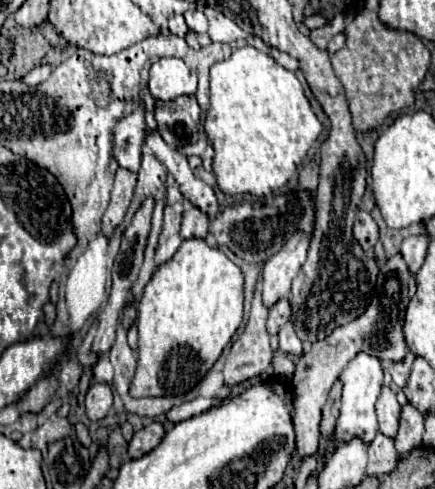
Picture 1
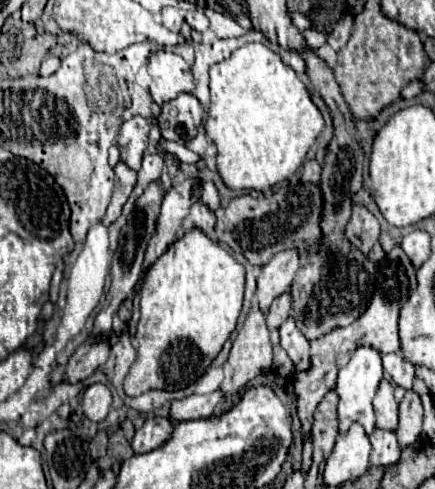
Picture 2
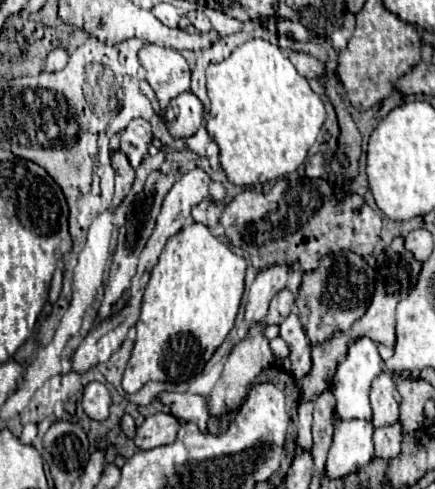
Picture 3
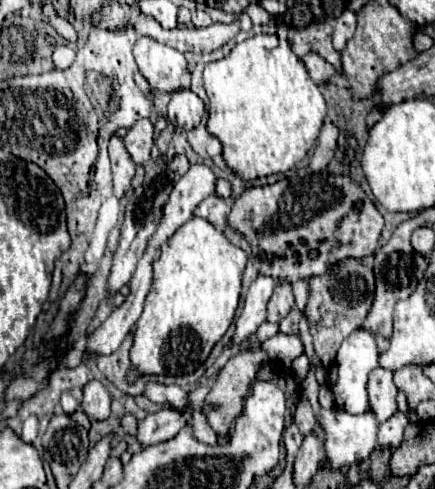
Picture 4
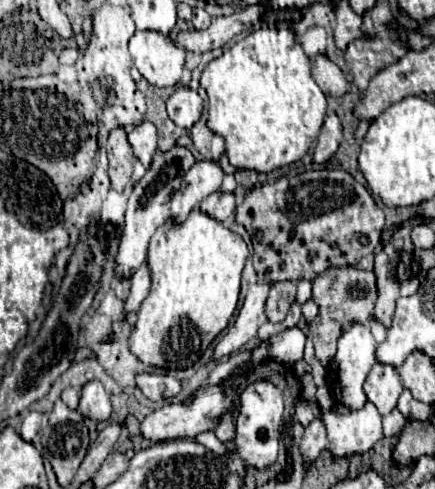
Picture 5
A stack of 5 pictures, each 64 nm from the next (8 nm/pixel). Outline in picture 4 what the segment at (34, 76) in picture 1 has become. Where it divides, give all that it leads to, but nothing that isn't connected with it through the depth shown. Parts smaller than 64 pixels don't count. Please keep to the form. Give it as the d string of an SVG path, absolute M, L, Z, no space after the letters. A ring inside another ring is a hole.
M58 46L52 54L52 61L56 68L68 68L74 61L76 53L67 46Z

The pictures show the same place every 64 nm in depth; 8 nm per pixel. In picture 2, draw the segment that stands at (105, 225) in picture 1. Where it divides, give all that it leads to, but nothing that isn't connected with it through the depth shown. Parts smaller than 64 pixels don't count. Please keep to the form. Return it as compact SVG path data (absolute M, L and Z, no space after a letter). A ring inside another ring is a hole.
M118 162L118 166L114 168L114 172L116 172L116 188L114 188L114 196L112 196L112 200L110 200L110 206L108 206L108 212L106 212L106 216L104 216L104 224L112 224L112 222L116 222L118 220L118 216L122 214L122 208L124 208L124 204L126 204L126 200L128 200L128 196L132 194L132 190L134 190L134 186L136 186L136 172L134 170L130 170L126 164L122 164L122 162Z

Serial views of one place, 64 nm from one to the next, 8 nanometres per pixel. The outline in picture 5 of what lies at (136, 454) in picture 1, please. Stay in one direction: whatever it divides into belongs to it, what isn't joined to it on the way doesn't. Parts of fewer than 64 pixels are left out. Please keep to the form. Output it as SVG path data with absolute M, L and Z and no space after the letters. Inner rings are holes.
M210 386L206 390L198 390L194 402L186 408L182 402L172 402L172 404L164 404L160 410L154 410L152 414L148 414L142 420L142 438L150 440L150 442L162 442L162 440L170 440L170 438L194 438L196 434L204 432L204 430L212 430L220 416L232 408L230 398L226 396L226 392L220 390L220 386Z

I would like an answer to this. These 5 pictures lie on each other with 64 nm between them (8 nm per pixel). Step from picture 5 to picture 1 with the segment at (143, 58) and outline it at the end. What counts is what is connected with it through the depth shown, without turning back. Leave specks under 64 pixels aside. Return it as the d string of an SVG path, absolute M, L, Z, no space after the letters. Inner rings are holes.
M160 58L150 68L150 94L156 100L174 100L182 94L192 96L198 88L198 76L180 58Z

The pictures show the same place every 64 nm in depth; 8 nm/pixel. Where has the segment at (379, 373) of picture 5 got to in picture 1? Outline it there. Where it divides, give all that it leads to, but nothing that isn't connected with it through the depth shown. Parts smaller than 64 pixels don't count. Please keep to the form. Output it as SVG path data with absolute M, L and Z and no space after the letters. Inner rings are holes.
M384 386L382 394L378 396L376 412L380 422L380 432L388 438L394 438L398 432L398 422L400 422L400 404L396 400L396 394L388 386Z

